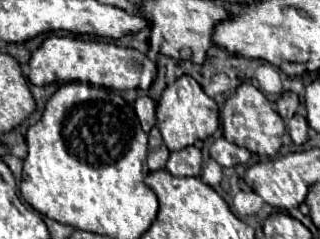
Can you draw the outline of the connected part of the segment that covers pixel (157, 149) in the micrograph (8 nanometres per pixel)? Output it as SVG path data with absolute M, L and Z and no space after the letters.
M153 127L149 131L149 159L147 159L147 165L151 171L157 171L157 169L165 169L165 163L169 159L169 149L165 147L163 139L161 139L161 133L157 127Z

